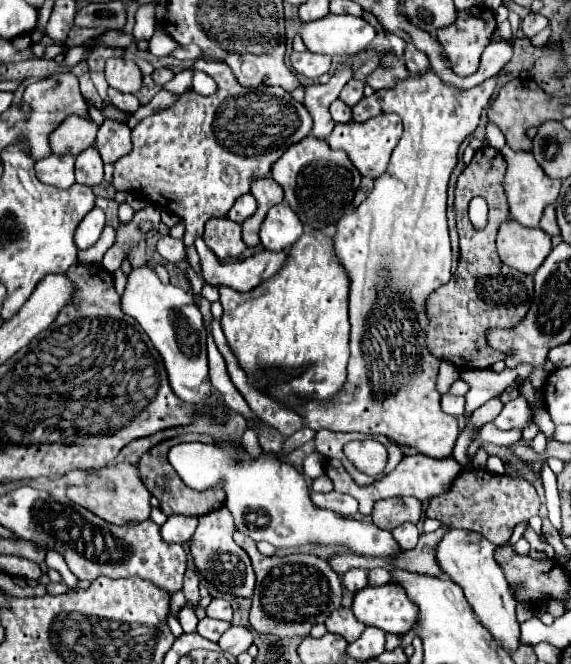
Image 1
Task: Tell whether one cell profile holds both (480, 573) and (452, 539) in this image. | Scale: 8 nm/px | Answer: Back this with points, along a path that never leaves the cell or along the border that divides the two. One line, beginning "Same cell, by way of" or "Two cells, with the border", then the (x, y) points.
Same cell, by way of (463, 559)

